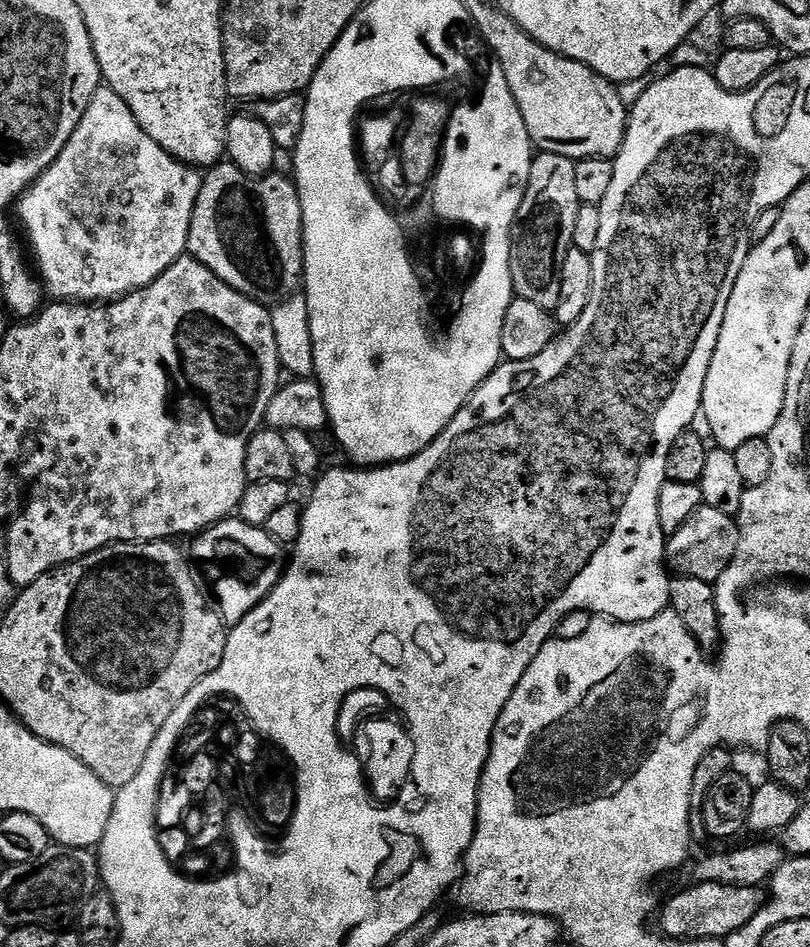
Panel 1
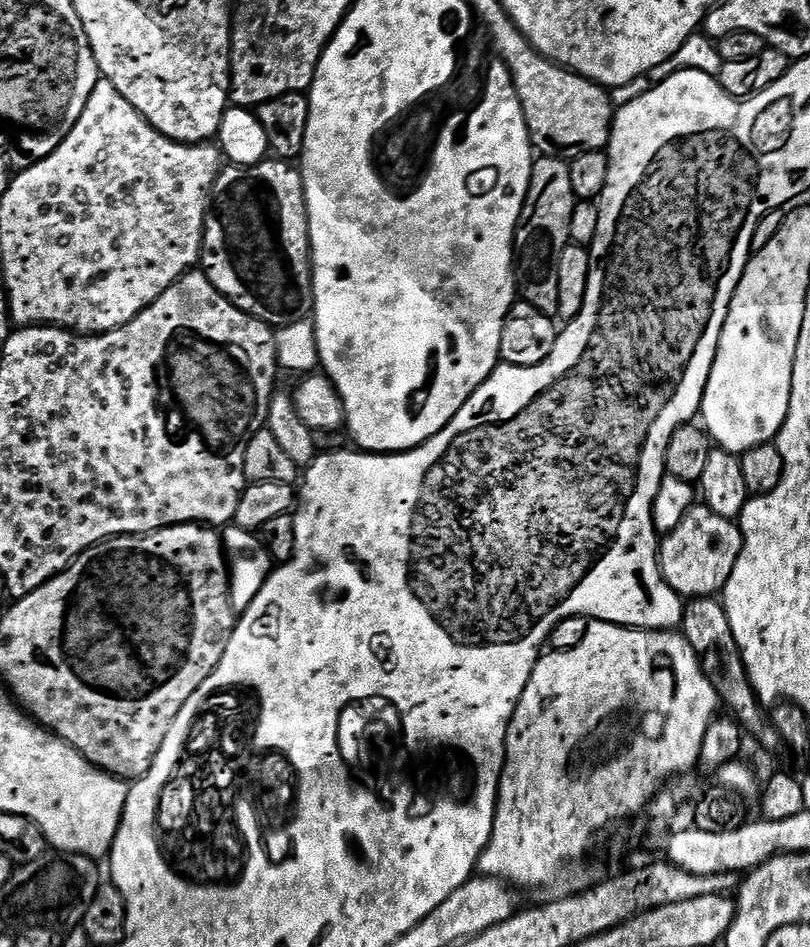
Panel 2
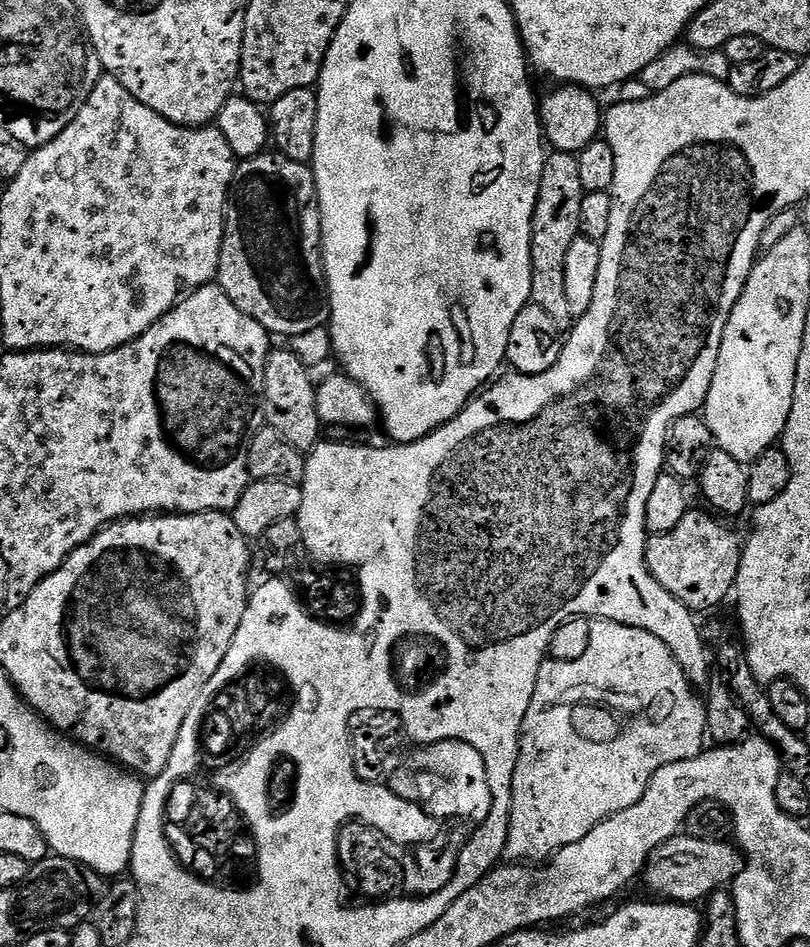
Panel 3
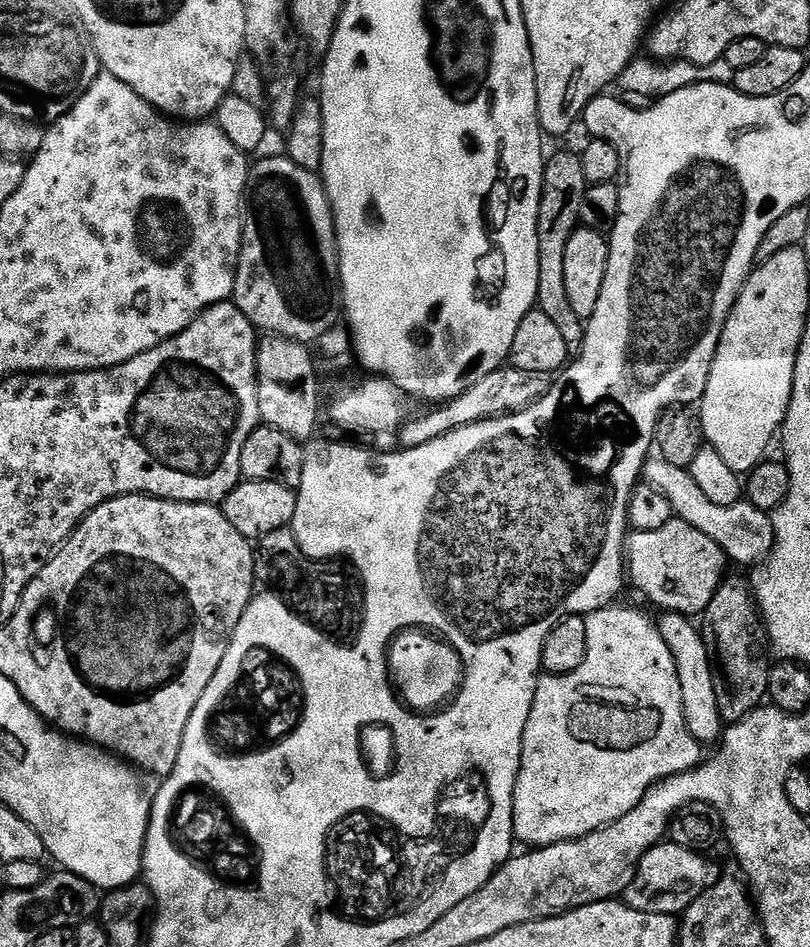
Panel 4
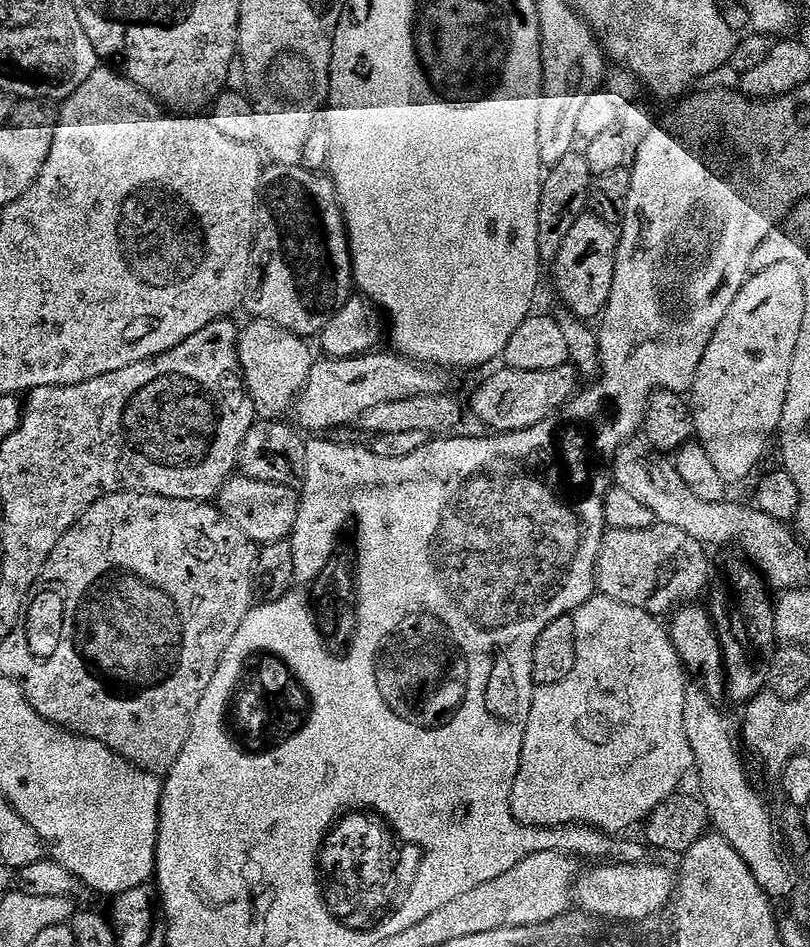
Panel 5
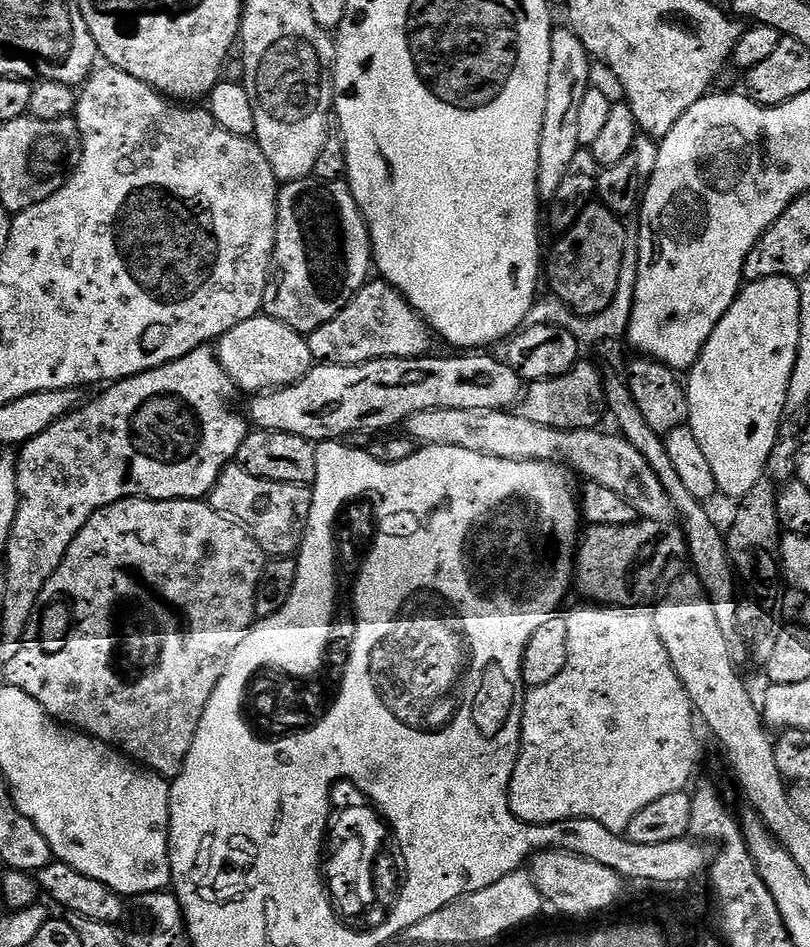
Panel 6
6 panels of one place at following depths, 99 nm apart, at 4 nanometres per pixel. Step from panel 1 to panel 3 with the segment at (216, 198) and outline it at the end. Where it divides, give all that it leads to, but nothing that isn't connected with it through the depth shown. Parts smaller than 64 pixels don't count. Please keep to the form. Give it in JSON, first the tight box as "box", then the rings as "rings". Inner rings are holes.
{"box":[218,150,330,338],"rings":[[[265,150],[258,156],[251,156],[249,160],[240,160],[236,165],[236,172],[232,175],[232,187],[228,189],[228,202],[224,206],[224,237],[222,238],[222,250],[220,251],[220,271],[218,273],[218,283],[226,295],[230,298],[230,302],[234,302],[234,306],[238,306],[238,310],[242,310],[242,314],[246,314],[250,318],[254,318],[254,322],[258,322],[273,337],[285,336],[291,338],[298,334],[306,334],[306,330],[318,330],[325,327],[330,320],[330,306],[328,305],[328,280],[324,277],[324,252],[320,249],[322,246],[322,222],[320,221],[320,207],[318,206],[318,194],[316,193],[316,180],[312,177],[312,170],[309,165],[294,162],[288,156],[281,156],[279,151]]]}

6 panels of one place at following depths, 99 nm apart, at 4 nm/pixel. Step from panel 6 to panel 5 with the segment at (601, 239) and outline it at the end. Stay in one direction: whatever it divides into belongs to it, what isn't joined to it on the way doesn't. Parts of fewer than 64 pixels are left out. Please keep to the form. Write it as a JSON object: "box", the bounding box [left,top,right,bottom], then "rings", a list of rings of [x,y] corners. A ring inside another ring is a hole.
{"box":[554,214,619,322],"rings":[[[591,214],[580,216],[578,222],[574,222],[566,242],[562,242],[562,250],[558,250],[558,258],[554,262],[556,292],[560,295],[559,303],[571,310],[579,320],[592,322],[595,316],[596,319],[603,317],[604,307],[610,302],[614,286],[619,246],[617,229]]]}

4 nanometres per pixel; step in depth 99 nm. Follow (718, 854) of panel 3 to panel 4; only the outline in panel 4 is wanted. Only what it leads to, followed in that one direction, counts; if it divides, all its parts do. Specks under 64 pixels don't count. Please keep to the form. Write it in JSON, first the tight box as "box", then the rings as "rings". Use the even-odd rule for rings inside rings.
{"box":[622,842,710,917],"rings":[[[671,842],[655,844],[640,859],[636,871],[623,885],[622,899],[624,903],[639,912],[679,917],[710,882],[708,864],[704,859],[705,857],[701,853],[691,852]]]}

